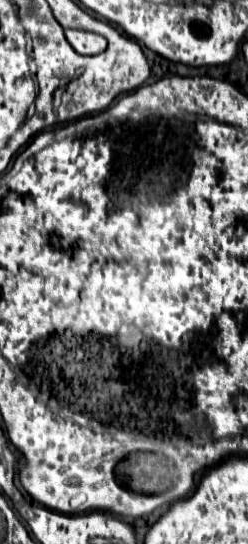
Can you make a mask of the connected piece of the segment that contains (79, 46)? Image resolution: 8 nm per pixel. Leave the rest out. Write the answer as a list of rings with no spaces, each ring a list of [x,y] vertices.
[[[65,29],[65,37],[71,43],[71,47],[81,55],[97,55],[107,47],[105,37],[93,33],[93,31],[81,31],[81,29]]]

